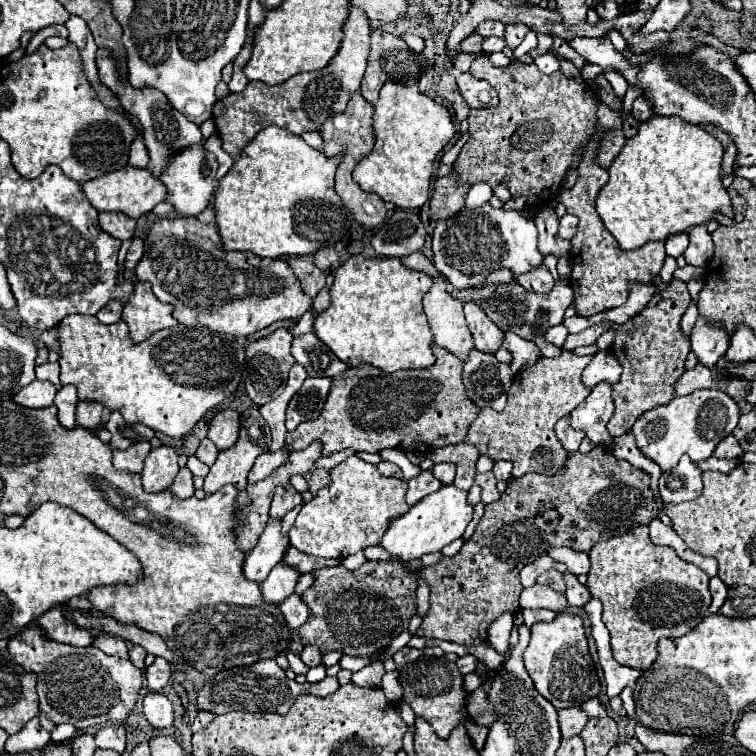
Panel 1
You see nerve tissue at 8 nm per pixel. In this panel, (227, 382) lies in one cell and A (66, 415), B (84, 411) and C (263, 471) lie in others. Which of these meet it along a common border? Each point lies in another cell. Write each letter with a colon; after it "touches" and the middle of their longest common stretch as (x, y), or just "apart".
A: touches (74, 387)
B: touches (92, 401)
C: apart

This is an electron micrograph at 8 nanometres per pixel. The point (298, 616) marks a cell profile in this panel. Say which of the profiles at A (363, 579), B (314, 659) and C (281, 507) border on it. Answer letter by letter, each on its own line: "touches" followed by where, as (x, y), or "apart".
A: touches (307, 610)
B: apart
C: apart

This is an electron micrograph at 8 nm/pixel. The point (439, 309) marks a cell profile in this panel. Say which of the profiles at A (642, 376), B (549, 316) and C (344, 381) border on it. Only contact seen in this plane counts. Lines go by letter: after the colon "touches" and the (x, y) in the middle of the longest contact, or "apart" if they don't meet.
A: apart
B: touches (454, 294)
C: touches (449, 351)

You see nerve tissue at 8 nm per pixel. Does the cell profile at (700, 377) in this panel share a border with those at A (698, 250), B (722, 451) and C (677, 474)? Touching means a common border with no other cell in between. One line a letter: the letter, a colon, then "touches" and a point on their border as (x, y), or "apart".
A: apart
B: apart
C: apart

